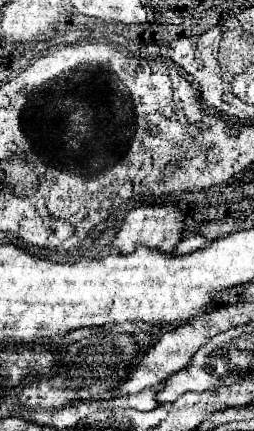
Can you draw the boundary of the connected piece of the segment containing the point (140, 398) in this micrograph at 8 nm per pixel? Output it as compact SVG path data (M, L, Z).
M162 384L128 396L128 408L134 408L134 410L154 410L154 408L158 408L160 404L156 402L156 394L160 392L160 388L162 388Z

